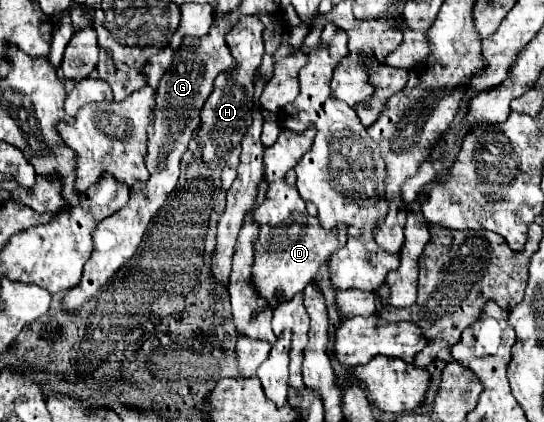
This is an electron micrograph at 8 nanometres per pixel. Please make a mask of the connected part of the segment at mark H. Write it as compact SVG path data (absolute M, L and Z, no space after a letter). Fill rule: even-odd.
M243 17L233 25L229 35L225 35L229 51L233 51L235 67L229 73L219 73L215 79L213 93L205 101L201 111L201 129L197 133L197 143L203 151L203 159L213 169L237 169L239 153L241 153L241 139L247 127L251 125L253 113L253 77L259 69L263 59L263 25L257 17Z

